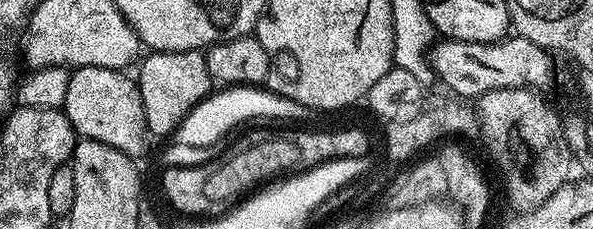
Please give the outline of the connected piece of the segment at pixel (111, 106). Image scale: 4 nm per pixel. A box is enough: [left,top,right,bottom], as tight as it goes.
[62,66,149,158]

